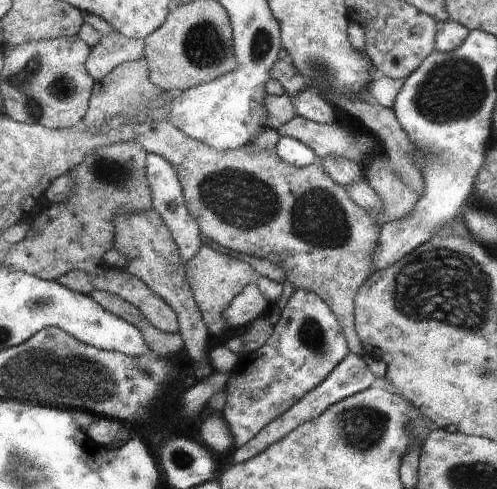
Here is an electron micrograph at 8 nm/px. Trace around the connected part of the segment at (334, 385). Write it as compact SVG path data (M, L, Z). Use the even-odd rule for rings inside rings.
M349 352L346 357L343 358L343 362L320 384L316 389L312 389L310 393L307 393L302 400L292 405L280 417L276 417L274 421L266 426L266 428L260 430L258 434L251 441L248 441L246 445L236 448L232 458L235 463L241 463L261 452L264 452L270 445L274 445L279 440L282 440L283 436L291 433L295 428L298 428L305 422L318 418L329 406L334 403L340 402L357 392L366 390L371 386L376 377L370 372L368 365L364 362L363 355L357 355Z

